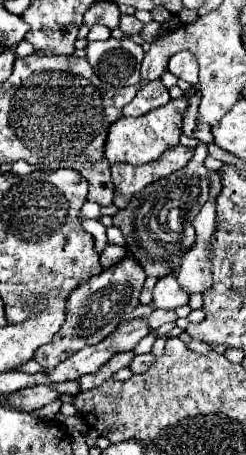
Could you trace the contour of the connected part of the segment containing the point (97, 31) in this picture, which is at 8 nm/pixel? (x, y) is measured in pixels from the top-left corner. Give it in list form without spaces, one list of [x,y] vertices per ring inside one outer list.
[[[92,25],[88,33],[88,41],[104,41],[104,39],[110,39],[110,29],[104,25]]]

